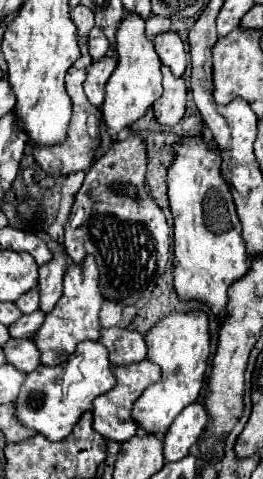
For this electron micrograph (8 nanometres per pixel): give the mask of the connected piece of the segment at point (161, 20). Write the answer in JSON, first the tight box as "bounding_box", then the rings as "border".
{"bounding_box":[146,16,170,40],"border":[[[150,16],[150,20],[146,22],[146,36],[152,40],[154,36],[162,34],[162,32],[168,32],[170,30],[170,20],[164,18],[164,16]]]}

